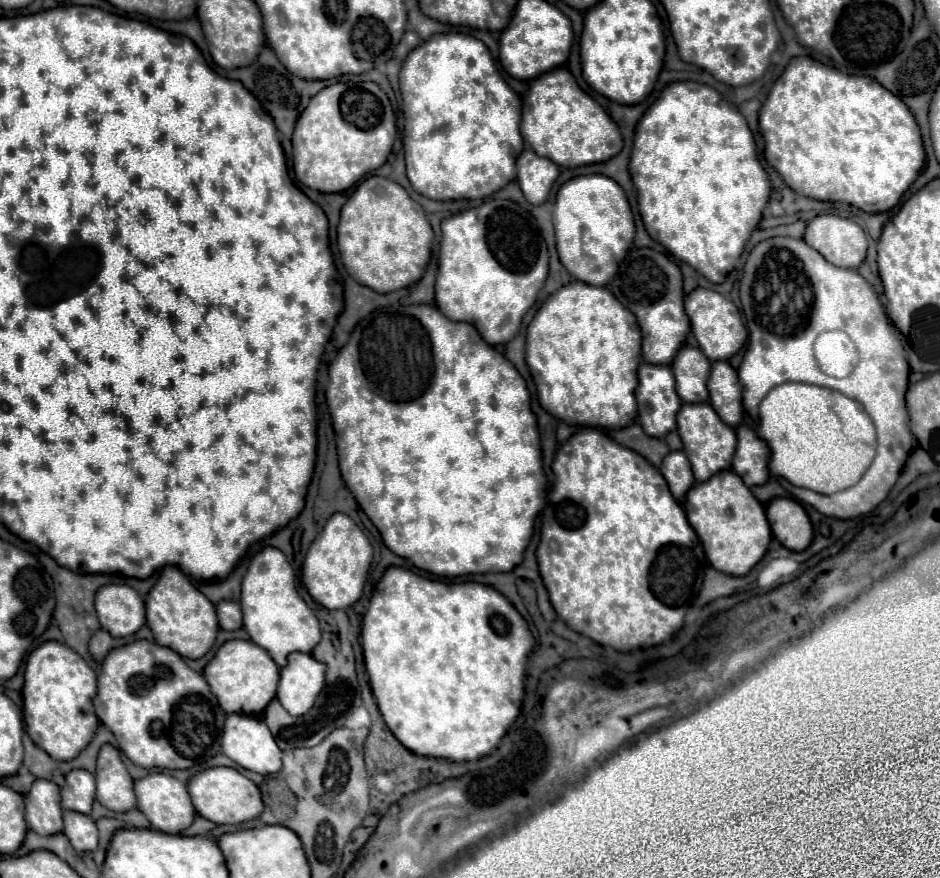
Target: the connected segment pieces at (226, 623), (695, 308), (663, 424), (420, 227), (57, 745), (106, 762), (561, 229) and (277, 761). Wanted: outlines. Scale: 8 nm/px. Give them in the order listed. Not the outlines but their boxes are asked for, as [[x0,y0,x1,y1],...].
[[217,600,243,630],[685,288,747,360],[635,364,681,438],[337,176,433,292],[23,642,99,760],[97,744,137,812],[553,174,635,286],[221,714,281,774]]

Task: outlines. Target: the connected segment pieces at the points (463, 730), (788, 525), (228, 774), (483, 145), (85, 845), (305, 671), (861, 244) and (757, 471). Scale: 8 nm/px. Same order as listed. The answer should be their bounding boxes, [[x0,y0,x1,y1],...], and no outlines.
[[361,566,535,762],[767,498,813,552],[187,768,263,824],[401,34,523,200],[63,812,97,852],[277,652,325,716],[805,214,867,268],[733,428,769,486]]

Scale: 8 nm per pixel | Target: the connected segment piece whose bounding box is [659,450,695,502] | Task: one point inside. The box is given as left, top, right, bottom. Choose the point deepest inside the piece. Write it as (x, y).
(676, 468)

